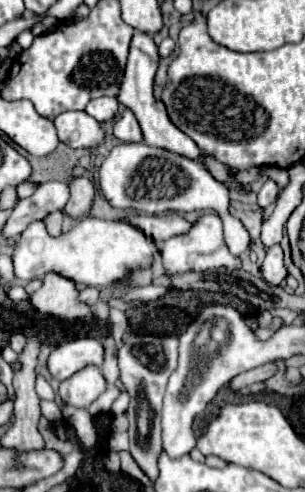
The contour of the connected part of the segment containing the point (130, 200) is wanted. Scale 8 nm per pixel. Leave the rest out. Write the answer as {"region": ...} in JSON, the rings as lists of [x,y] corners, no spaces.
{"region":[[[118,144],[110,150],[100,166],[100,190],[114,208],[136,210],[148,214],[216,210],[228,214],[228,186],[216,180],[210,170],[192,158],[154,148],[148,144]]]}

